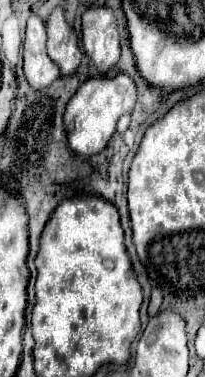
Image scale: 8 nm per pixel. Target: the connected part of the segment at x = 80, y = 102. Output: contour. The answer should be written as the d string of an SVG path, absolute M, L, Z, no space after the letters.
M119 72L115 76L87 78L79 86L75 96L69 100L65 110L65 132L69 148L79 156L93 156L101 152L115 132L117 120L123 114L133 112L135 104L137 104L137 86L127 72Z

